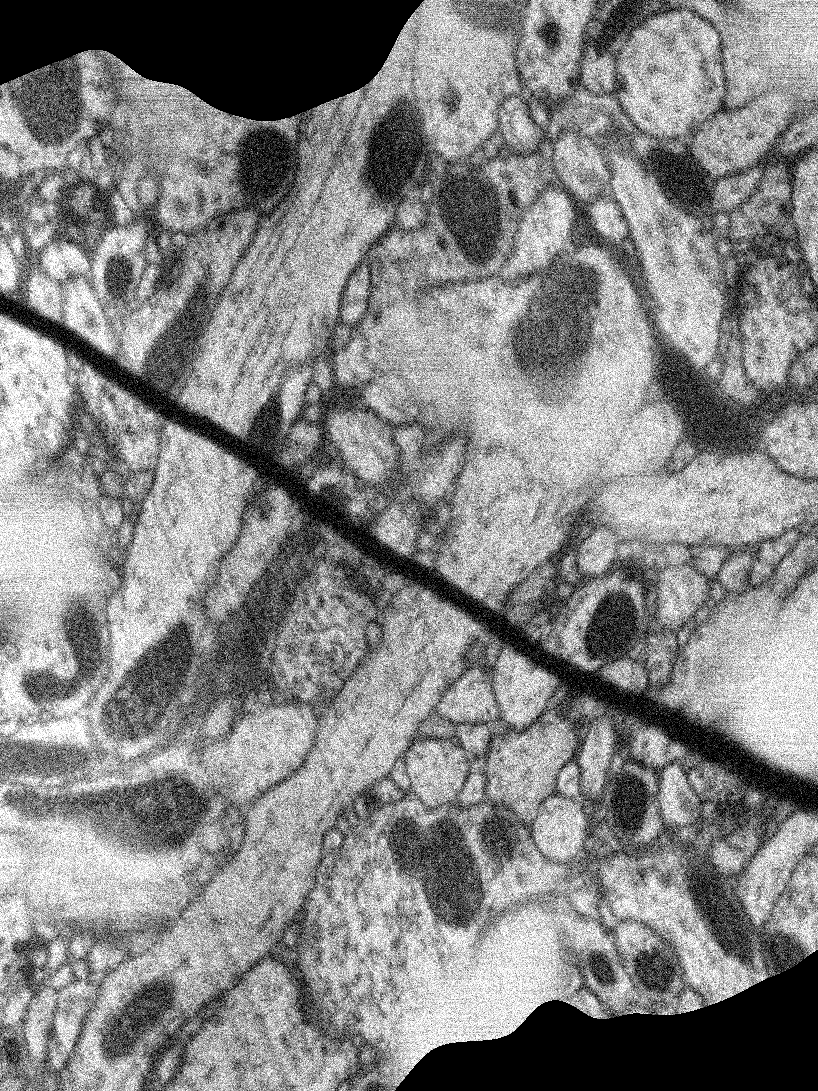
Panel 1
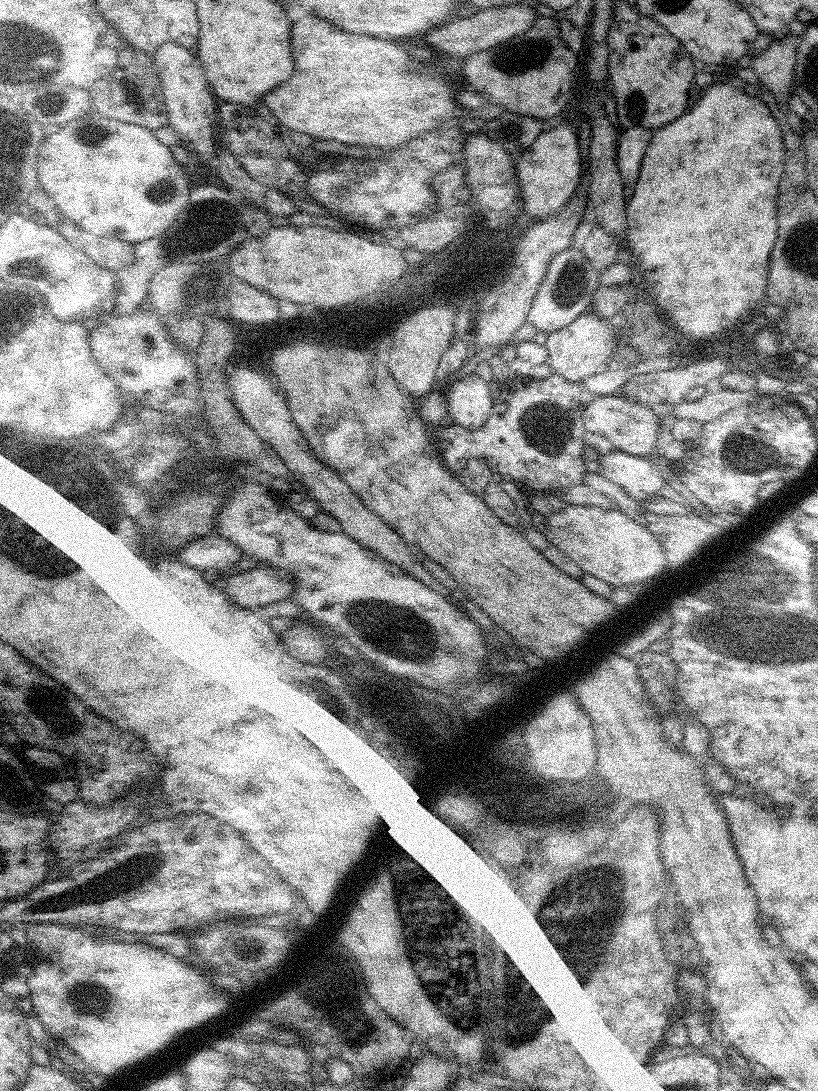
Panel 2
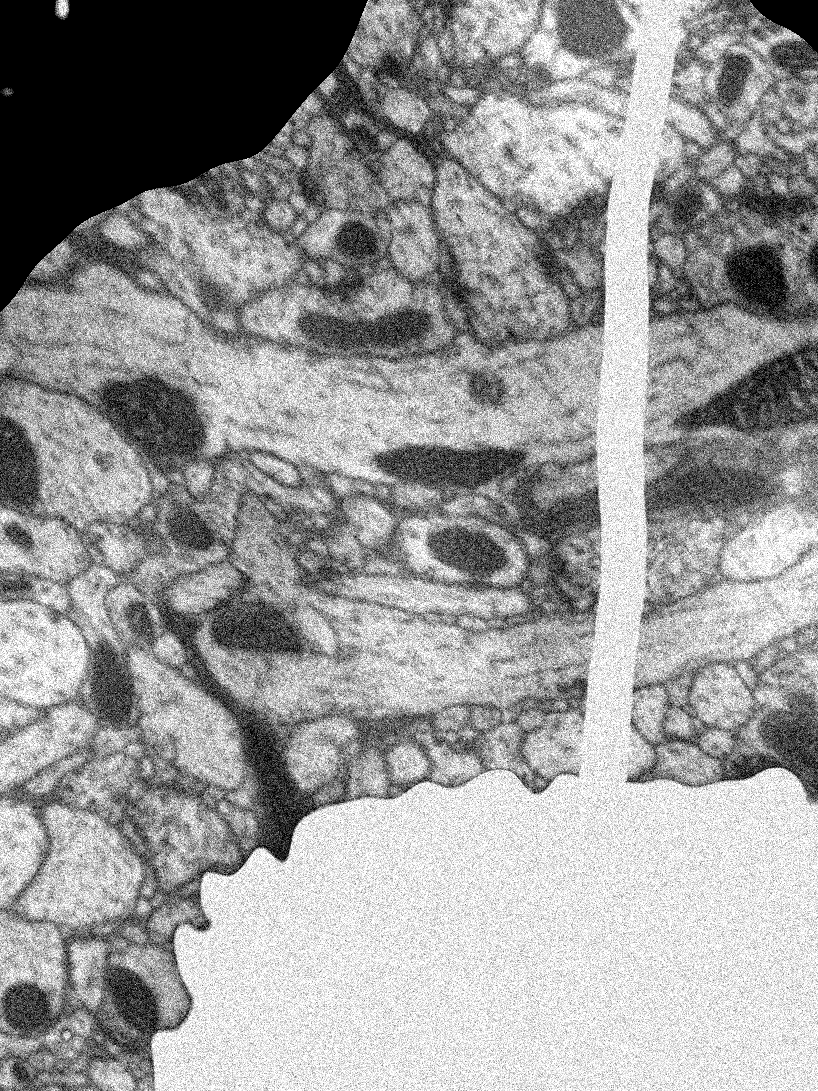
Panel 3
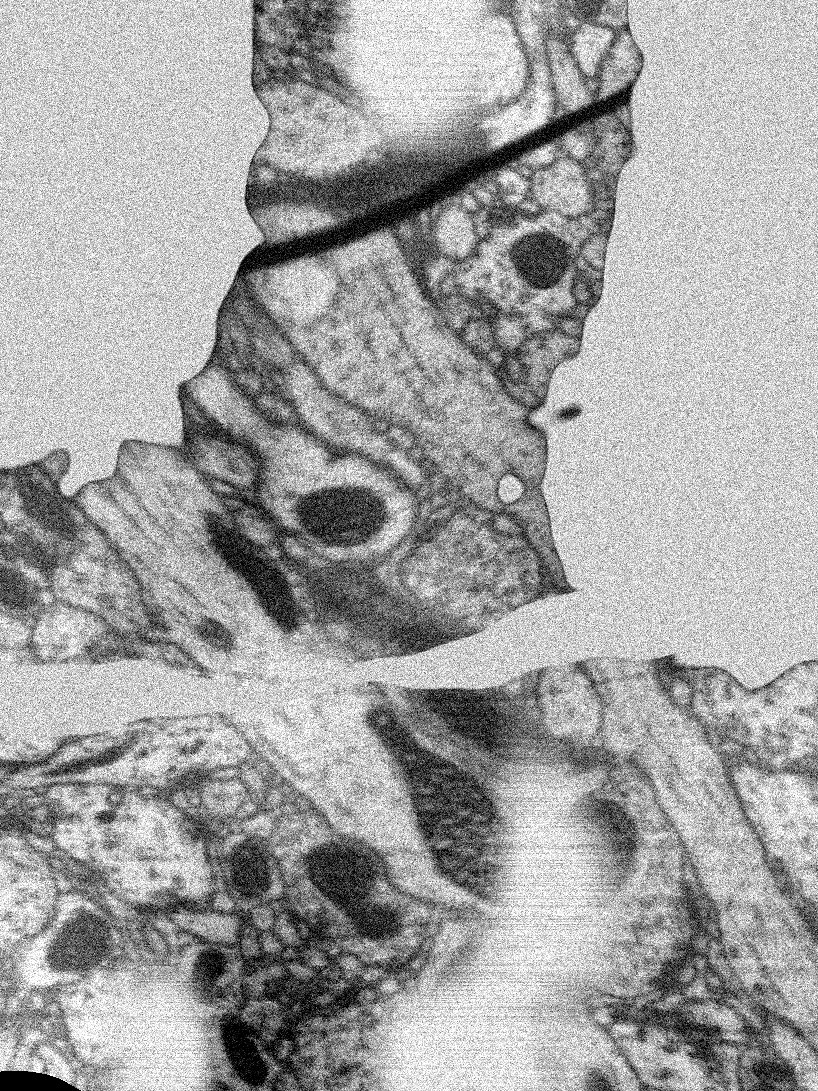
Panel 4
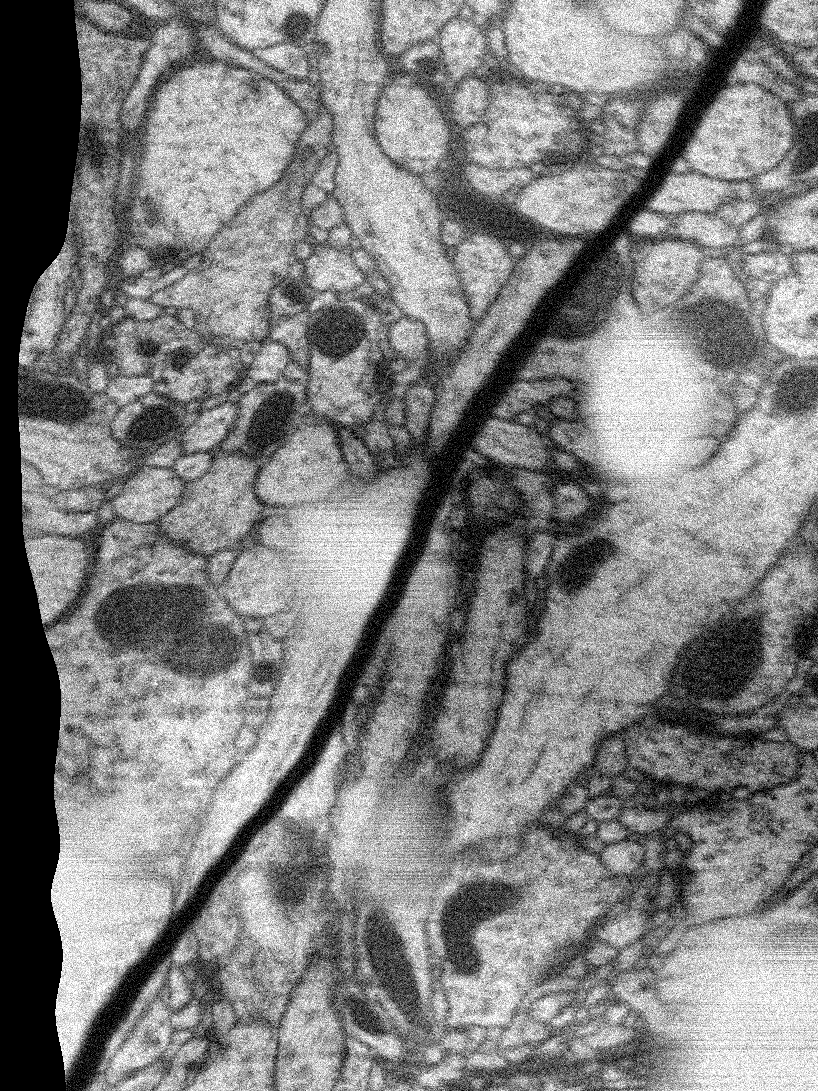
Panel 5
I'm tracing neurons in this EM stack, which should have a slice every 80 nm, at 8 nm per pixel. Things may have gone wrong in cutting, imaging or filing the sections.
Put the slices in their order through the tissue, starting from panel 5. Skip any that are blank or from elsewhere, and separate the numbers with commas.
5, 1, 3, 4, 2

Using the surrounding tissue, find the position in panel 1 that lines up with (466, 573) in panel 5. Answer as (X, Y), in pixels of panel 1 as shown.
(301, 527)

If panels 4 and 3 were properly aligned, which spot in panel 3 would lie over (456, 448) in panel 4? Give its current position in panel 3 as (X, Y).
(524, 643)

